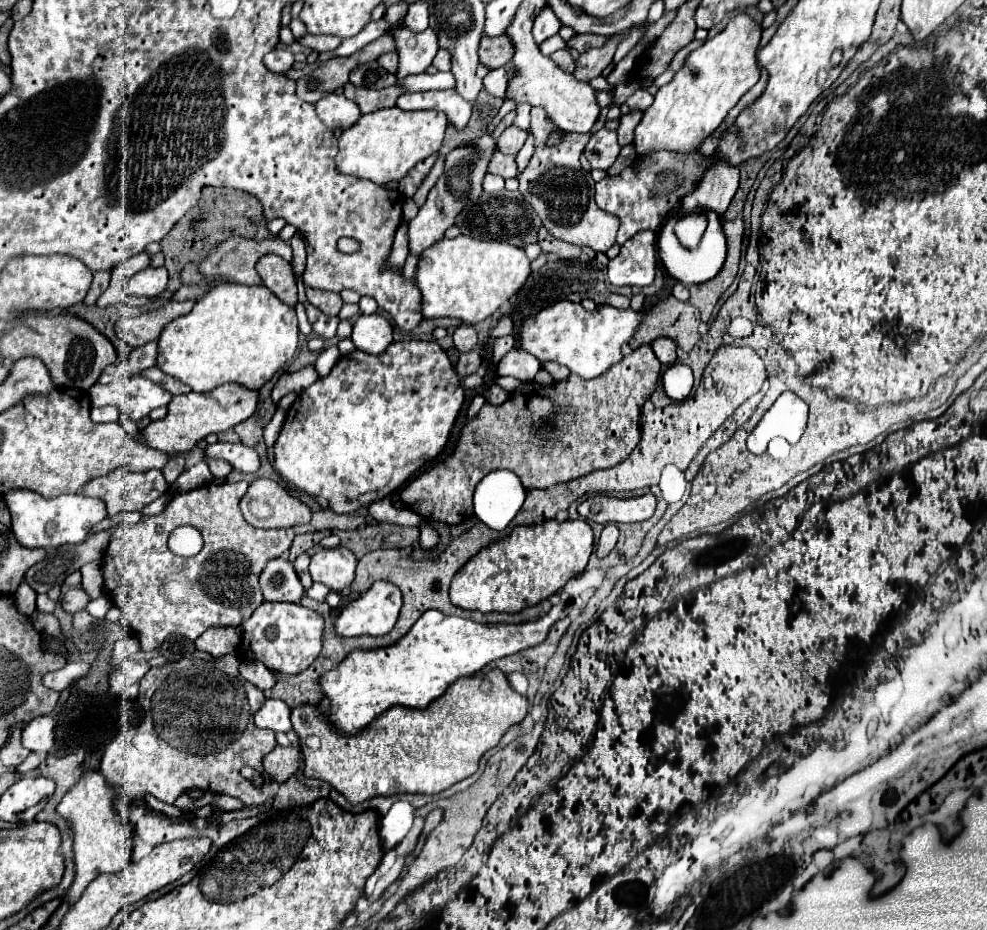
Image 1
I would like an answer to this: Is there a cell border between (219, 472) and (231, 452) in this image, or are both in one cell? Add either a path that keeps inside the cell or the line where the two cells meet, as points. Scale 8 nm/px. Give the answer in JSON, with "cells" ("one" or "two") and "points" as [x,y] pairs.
{"cells":"two","points":[[205,456],[227,461],[227,463],[231,465],[233,471]]}

